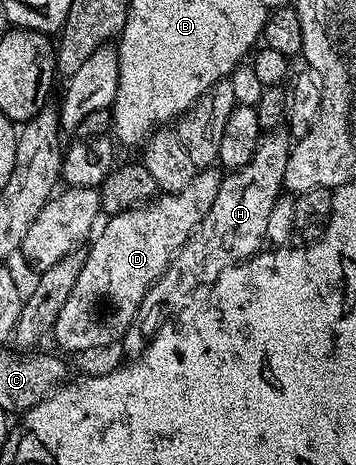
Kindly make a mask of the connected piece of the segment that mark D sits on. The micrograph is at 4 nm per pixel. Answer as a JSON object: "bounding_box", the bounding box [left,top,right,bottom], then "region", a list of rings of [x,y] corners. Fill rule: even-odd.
{"bounding_box":[54,167,221,352],"region":[[[215,167],[197,171],[195,178],[181,192],[157,195],[147,204],[139,204],[136,208],[107,217],[103,221],[104,229],[102,224],[94,239],[87,245],[86,262],[82,270],[78,270],[78,280],[74,282],[74,288],[70,290],[70,296],[63,303],[62,312],[58,314],[54,325],[54,337],[56,336],[62,347],[69,348],[72,352],[88,352],[91,348],[108,348],[121,339],[130,322],[134,322],[134,314],[138,314],[138,306],[142,306],[146,290],[150,290],[153,282],[168,269],[168,264],[176,251],[199,226],[202,218],[206,218],[210,206],[214,206],[221,179],[221,173]]]}

